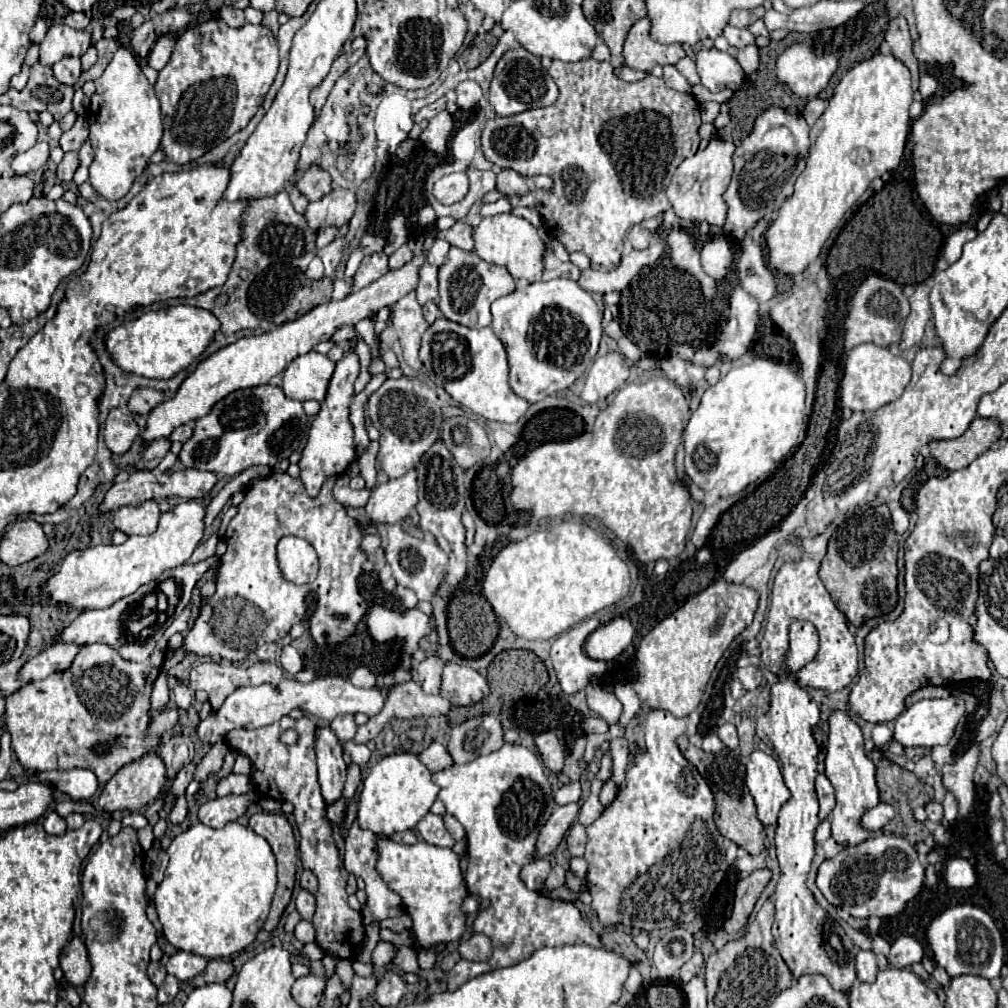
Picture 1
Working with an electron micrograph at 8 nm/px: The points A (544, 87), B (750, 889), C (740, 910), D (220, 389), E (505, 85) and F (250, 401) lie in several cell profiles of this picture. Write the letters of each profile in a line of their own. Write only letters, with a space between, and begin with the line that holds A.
A E
B C
D
F

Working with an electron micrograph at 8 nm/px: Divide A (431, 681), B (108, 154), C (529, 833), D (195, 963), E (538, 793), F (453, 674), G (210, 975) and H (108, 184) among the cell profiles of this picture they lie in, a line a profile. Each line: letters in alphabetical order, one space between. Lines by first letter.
A
B H
C E
D
F
G

